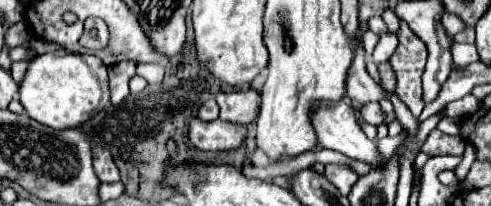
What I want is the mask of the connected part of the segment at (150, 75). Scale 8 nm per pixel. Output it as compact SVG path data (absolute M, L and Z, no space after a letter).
M138 65L138 73L148 81L148 83L158 83L164 77L164 67L162 65Z

